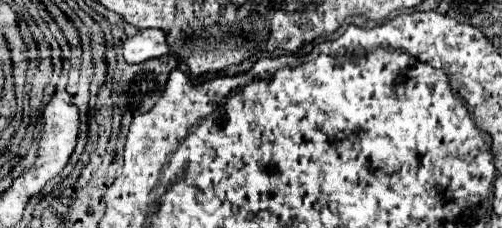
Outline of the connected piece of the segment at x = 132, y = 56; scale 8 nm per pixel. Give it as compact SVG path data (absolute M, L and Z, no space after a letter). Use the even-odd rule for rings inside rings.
M140 30L138 34L126 38L122 44L122 56L130 64L140 64L150 58L158 58L168 54L166 34L162 30Z

